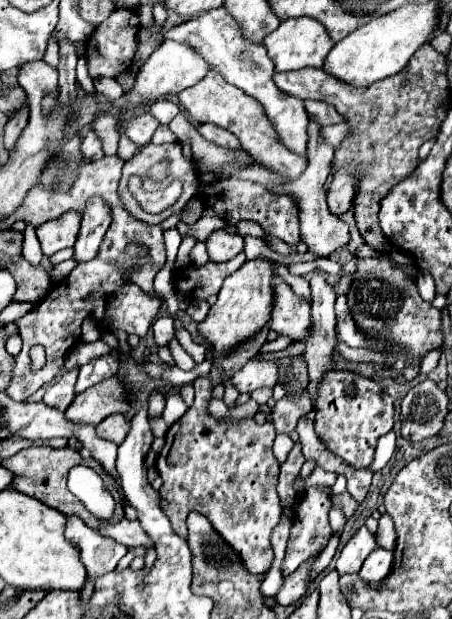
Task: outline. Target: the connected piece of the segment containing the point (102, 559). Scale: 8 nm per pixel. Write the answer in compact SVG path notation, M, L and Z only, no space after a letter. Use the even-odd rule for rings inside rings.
M68 516L66 536L70 540L74 540L76 546L80 548L82 562L88 570L90 582L80 592L82 602L86 602L86 600L90 600L90 596L94 592L94 580L98 576L104 576L106 572L112 572L116 568L118 560L128 552L128 548L118 544L116 540L110 540L108 536L102 536L96 530L84 526L84 522L78 516Z

